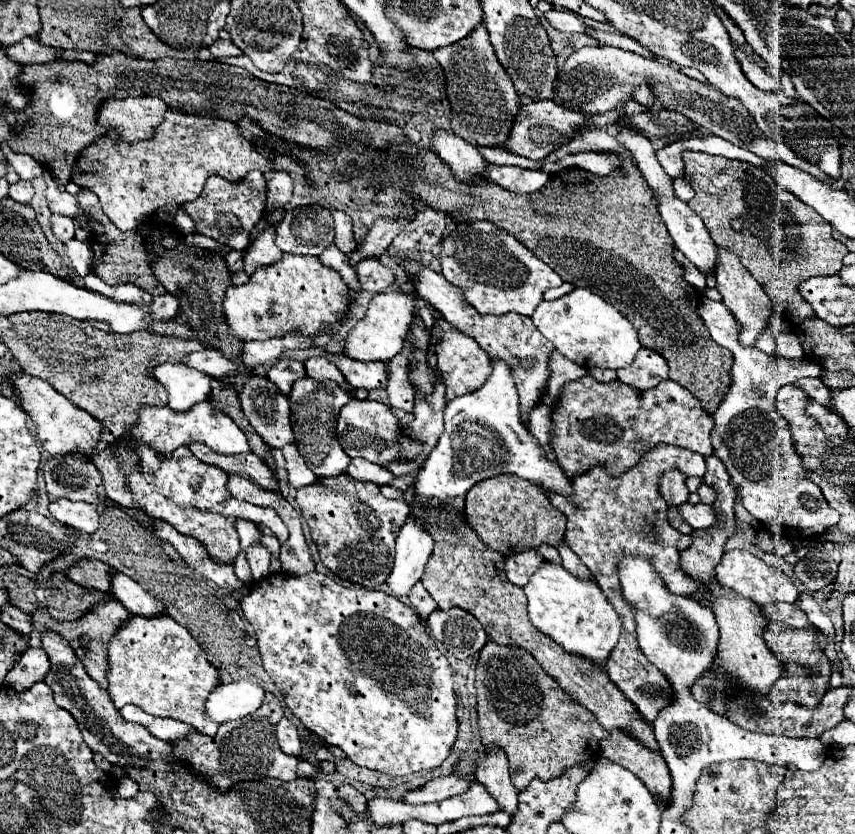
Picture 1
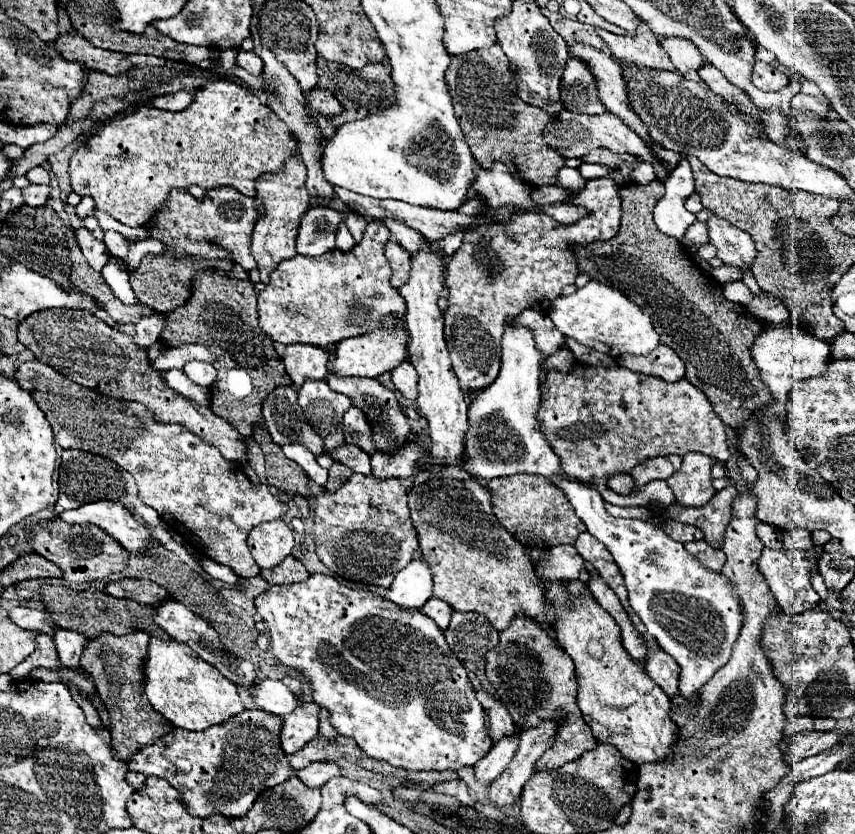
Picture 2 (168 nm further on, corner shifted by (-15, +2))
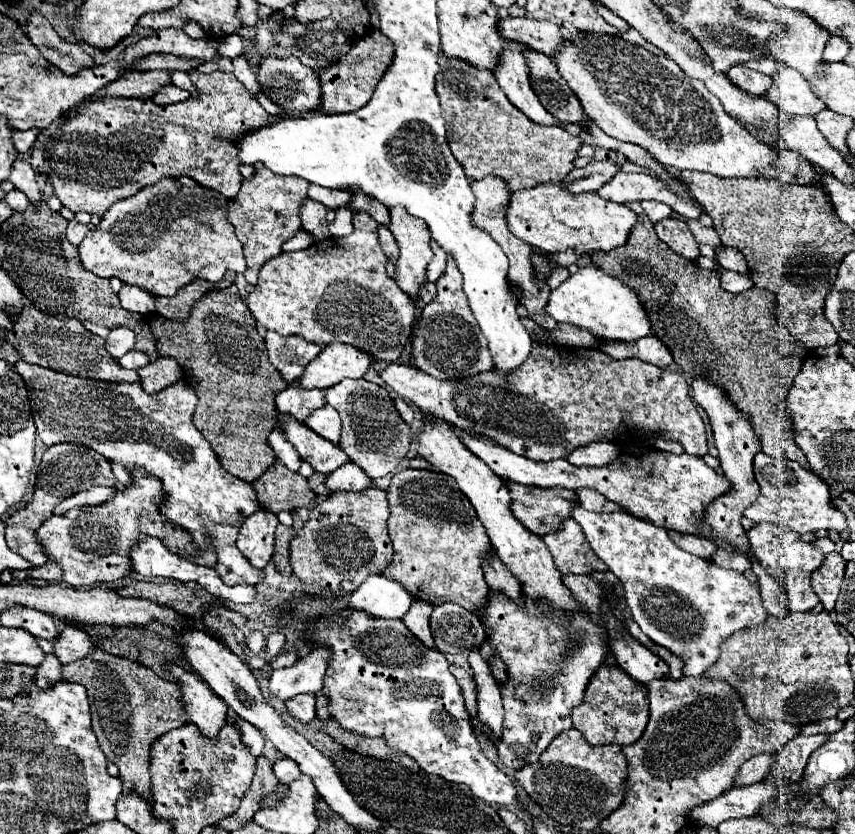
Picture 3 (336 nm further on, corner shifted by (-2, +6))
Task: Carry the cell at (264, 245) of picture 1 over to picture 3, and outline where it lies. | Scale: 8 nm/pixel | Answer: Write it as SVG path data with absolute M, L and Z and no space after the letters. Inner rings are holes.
M259 165L255 167L255 177L243 179L239 195L229 201L227 217L235 225L237 239L243 243L247 259L245 279L251 285L257 283L261 265L271 257L279 255L281 245L301 229L299 207L307 197L307 187L309 183L299 177L279 177L277 173L271 173L269 169L263 169L263 165Z

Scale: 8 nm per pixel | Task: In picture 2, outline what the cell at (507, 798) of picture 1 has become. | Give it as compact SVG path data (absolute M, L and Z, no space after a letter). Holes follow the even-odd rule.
M486 689L476 691L476 697L490 717L490 737L492 737L492 741L496 741L496 737L500 737L500 733L512 733L512 729L516 729L508 709L504 709L504 705L498 699L494 699Z

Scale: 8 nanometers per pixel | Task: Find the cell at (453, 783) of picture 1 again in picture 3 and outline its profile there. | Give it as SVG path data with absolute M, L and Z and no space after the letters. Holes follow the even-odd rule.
M479 651L469 653L469 663L475 671L477 681L477 705L479 705L479 721L483 725L483 731L489 735L489 739L499 741L503 731L503 703L501 703L501 691L495 679L491 677L489 665L481 659Z

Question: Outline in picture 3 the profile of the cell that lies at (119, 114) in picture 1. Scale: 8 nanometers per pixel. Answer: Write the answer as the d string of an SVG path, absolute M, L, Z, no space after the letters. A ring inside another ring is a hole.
M169 83L169 85L165 85L165 87L161 87L155 95L153 95L153 103L157 103L157 105L171 105L171 103L179 103L179 101L185 101L189 97L189 91L185 91L185 89L179 89L179 87L175 87L173 83Z

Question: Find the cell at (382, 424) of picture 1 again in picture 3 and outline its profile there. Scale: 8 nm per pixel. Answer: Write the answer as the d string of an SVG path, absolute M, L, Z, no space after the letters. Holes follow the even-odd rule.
M325 405L325 407L317 409L315 413L311 413L305 419L305 425L311 427L321 437L325 437L327 441L339 445L339 437L341 437L341 417L339 417L339 413L335 409L331 409L331 405Z

